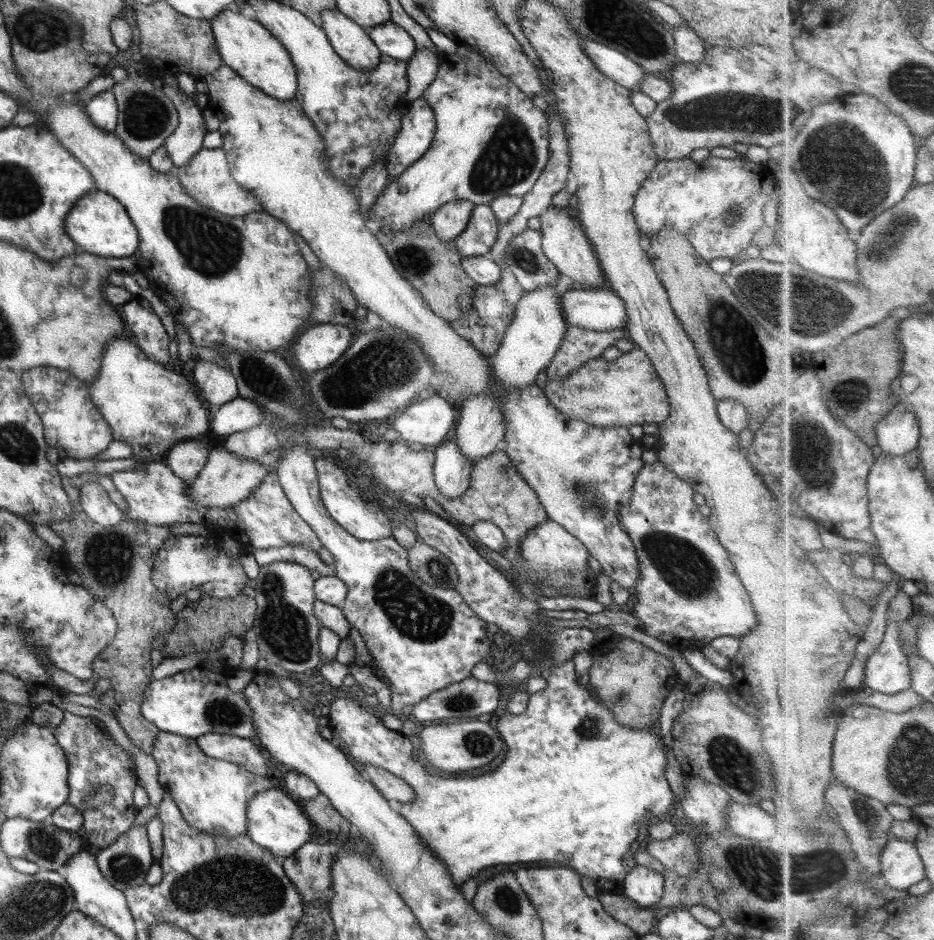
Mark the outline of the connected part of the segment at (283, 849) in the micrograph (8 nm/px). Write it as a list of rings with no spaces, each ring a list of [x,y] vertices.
[[[270,789],[259,792],[248,801],[246,808],[248,825],[247,836],[262,849],[268,850],[275,858],[294,855],[312,836],[312,824],[300,803],[282,789]]]

